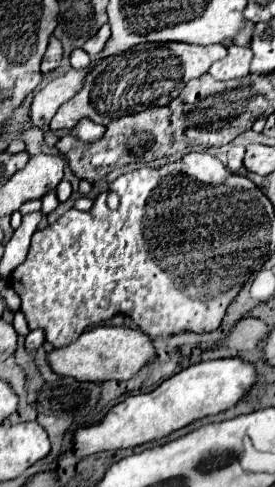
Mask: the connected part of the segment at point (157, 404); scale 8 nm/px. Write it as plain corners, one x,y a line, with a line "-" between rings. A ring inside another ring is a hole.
241,357
213,359
189,365
171,379
163,381
151,393
129,395
127,399
117,403
101,423
79,429
75,433
75,453
77,457
87,457
91,453
107,449
127,449
161,439
197,419
211,417
235,407
251,391
257,379
257,367

